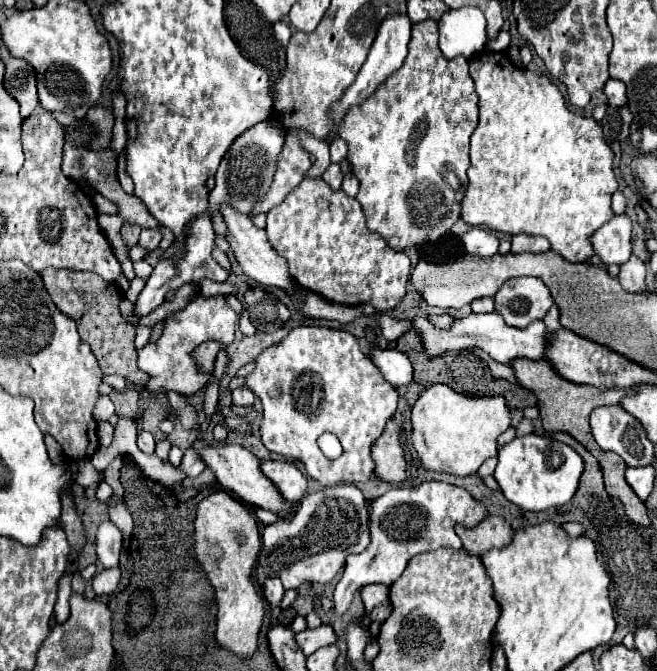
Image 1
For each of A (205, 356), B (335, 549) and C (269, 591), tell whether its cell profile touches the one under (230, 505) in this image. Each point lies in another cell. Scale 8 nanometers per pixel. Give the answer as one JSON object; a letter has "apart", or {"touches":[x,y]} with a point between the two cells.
{"A":"apart","B":{"touches":[261,545]},"C":{"touches":[263,595]}}

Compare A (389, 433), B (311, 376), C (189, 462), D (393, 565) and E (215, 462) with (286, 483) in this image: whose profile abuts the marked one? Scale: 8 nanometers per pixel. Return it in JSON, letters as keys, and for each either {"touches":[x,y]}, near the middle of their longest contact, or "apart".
{"A":"apart","B":{"touches":[284,458]},"C":"apart","D":"apart","E":{"touches":[275,485]}}

